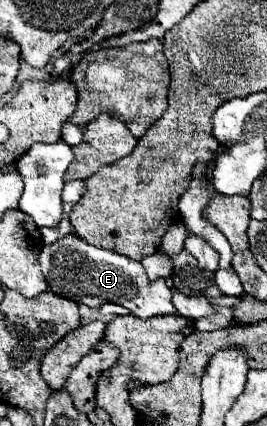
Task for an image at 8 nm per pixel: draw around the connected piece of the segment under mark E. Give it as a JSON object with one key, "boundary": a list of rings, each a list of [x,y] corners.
{"boundary":[[[66,234],[58,242],[44,246],[40,252],[40,266],[50,290],[62,294],[64,298],[72,298],[78,304],[98,308],[104,302],[114,302],[126,306],[134,316],[140,318],[178,314],[170,298],[172,292],[166,286],[164,278],[150,282],[140,262],[118,252],[92,246],[76,234]]]}

